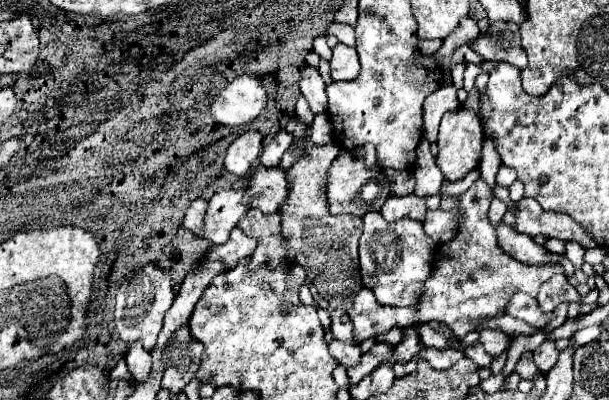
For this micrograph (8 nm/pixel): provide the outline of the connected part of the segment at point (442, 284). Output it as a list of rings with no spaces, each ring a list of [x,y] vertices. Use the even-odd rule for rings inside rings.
[[[477,179],[463,195],[443,195],[441,209],[453,211],[457,215],[457,233],[449,243],[443,243],[435,251],[435,261],[429,279],[423,283],[423,293],[417,307],[389,307],[379,305],[373,291],[363,287],[353,307],[347,311],[353,321],[353,333],[359,343],[371,339],[377,333],[385,333],[395,325],[413,327],[419,323],[441,321],[455,335],[463,337],[469,331],[475,331],[477,323],[485,317],[503,315],[503,309],[509,297],[517,291],[537,297],[539,287],[557,273],[563,273],[563,265],[545,263],[545,265],[525,265],[511,255],[507,255],[495,237],[495,227],[489,221],[489,203],[493,199],[491,189],[483,179]]]

